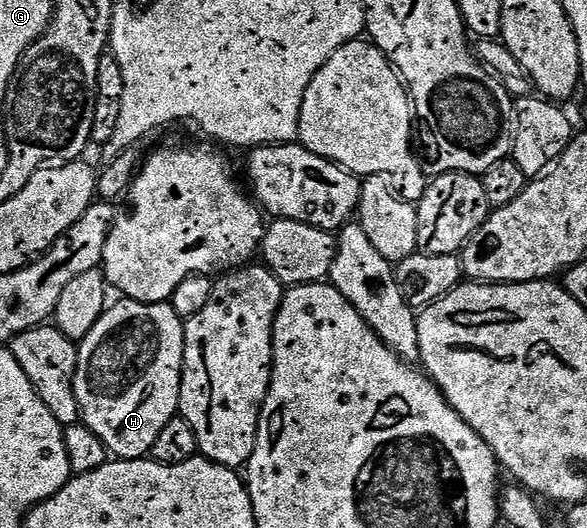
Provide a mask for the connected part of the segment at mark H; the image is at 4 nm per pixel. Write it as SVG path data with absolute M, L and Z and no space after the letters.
M127 298L117 299L111 306L104 309L102 318L90 330L88 337L79 341L80 367L76 369L76 397L80 403L80 414L85 428L90 429L107 446L113 457L122 460L139 460L151 453L154 442L170 421L177 419L180 410L180 377L184 374L184 325L185 321L172 309L171 303L143 304Z

